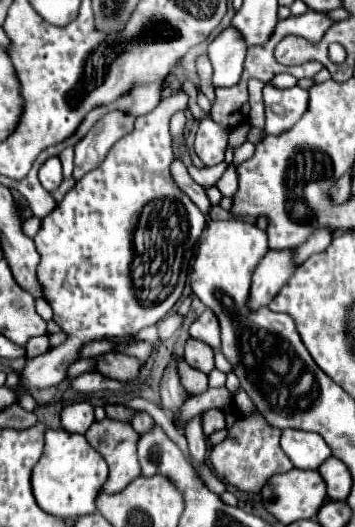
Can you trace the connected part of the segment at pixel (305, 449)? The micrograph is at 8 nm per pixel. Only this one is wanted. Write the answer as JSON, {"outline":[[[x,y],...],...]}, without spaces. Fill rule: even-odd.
{"outline":[[[285,429],[281,447],[297,469],[319,469],[319,465],[331,457],[331,449],[319,433]]]}

